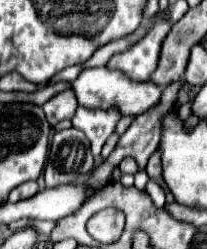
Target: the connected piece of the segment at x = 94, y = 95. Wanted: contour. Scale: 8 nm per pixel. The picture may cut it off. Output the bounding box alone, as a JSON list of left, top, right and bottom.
[73,68,161,116]

